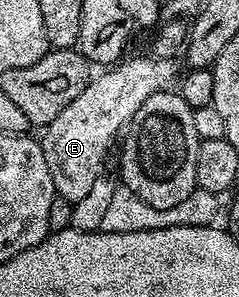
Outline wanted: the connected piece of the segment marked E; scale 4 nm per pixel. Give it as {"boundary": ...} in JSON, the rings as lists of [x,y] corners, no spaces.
{"boundary":[[[148,53],[127,59],[89,79],[86,89],[43,128],[40,144],[46,153],[46,165],[50,165],[50,177],[54,177],[56,194],[74,205],[80,205],[95,189],[104,171],[104,158],[112,147],[112,138],[132,122],[134,113],[146,105],[146,97],[169,90],[182,75],[180,59],[154,59]]]}

